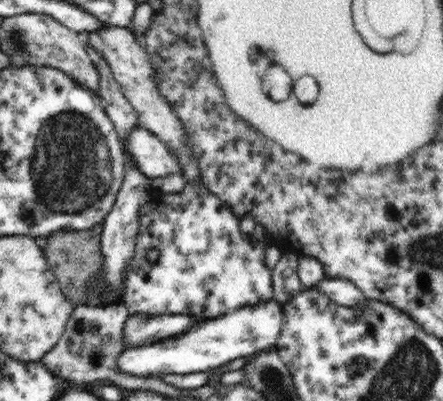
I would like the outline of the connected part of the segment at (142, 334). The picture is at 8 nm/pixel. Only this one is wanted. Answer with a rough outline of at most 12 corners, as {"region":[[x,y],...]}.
{"region":[[129,315],[124,348],[162,341],[189,331],[203,318]]}

